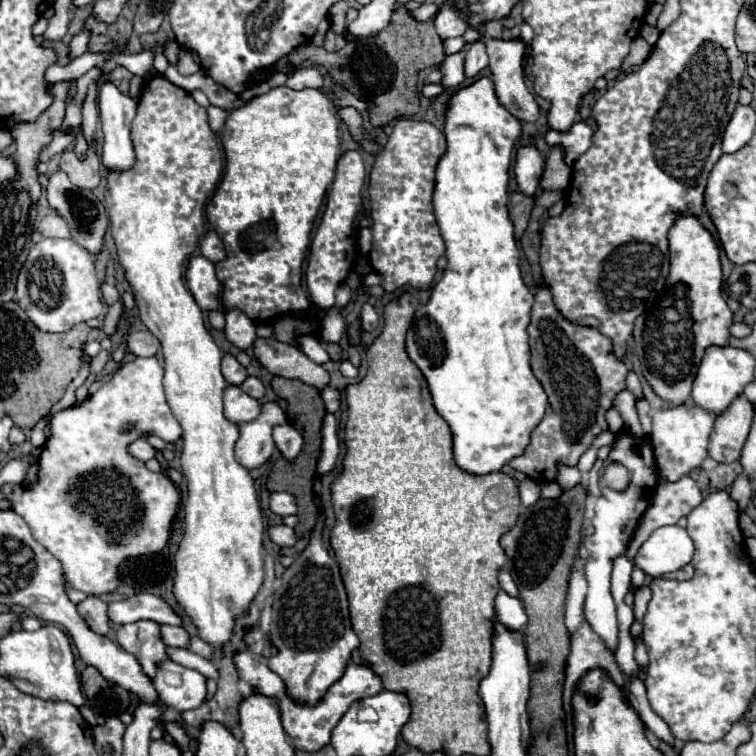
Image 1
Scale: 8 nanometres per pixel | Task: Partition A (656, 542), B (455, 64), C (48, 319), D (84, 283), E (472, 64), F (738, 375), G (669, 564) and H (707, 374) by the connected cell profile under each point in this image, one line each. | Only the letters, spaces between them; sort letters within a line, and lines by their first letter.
A G
B
C D
E
F H

